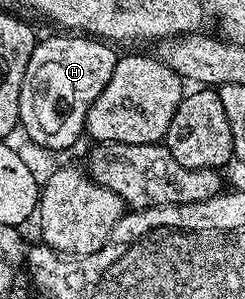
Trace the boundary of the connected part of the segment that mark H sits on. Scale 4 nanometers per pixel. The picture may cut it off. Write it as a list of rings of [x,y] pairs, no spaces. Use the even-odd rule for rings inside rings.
[[[56,34],[49,40],[41,39],[30,54],[30,62],[26,62],[26,74],[22,78],[20,91],[20,123],[19,127],[40,148],[49,148],[52,152],[60,152],[68,148],[79,136],[85,135],[84,123],[90,106],[94,106],[94,98],[106,90],[106,82],[110,82],[110,74],[114,74],[114,66],[118,52],[113,45],[83,34]]]

